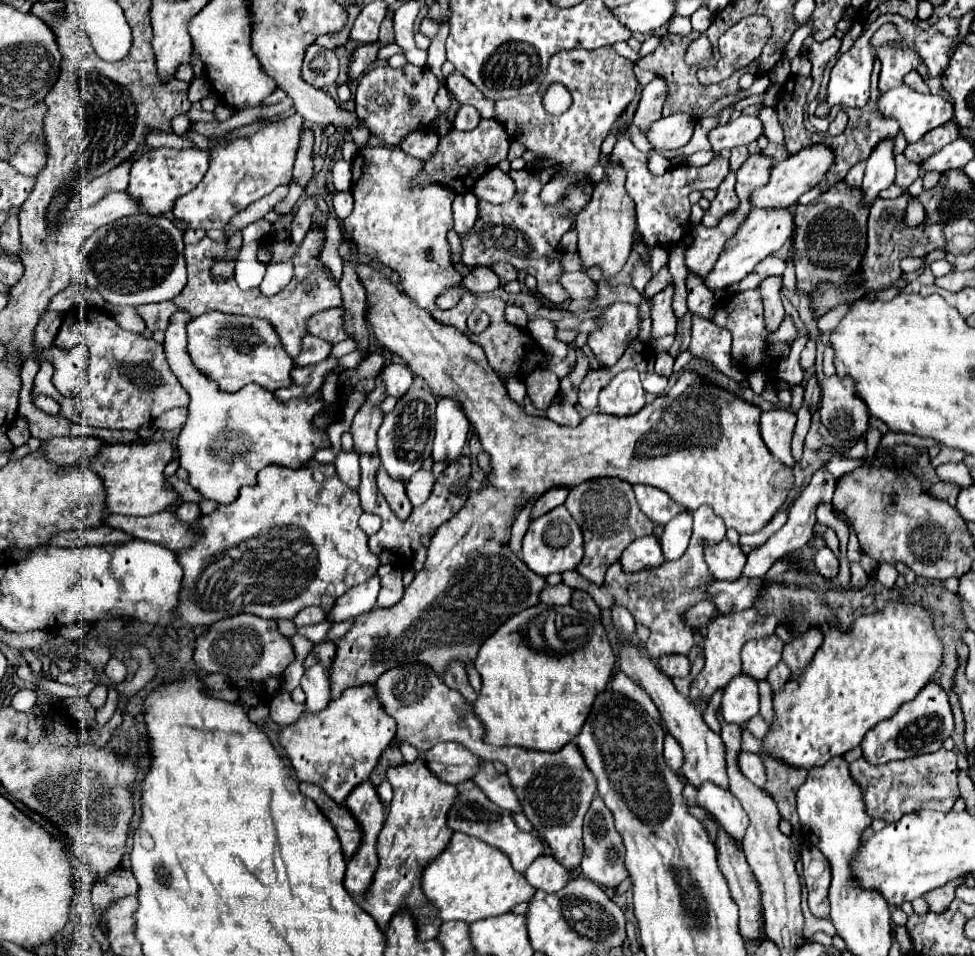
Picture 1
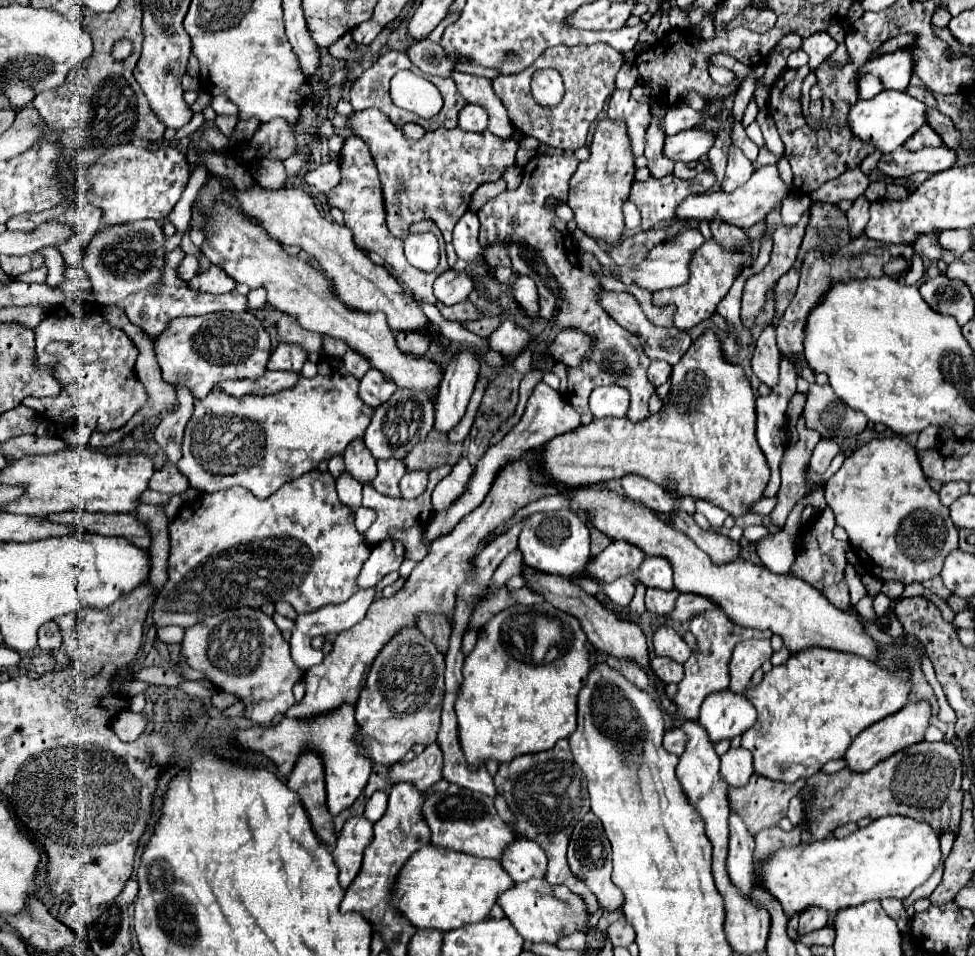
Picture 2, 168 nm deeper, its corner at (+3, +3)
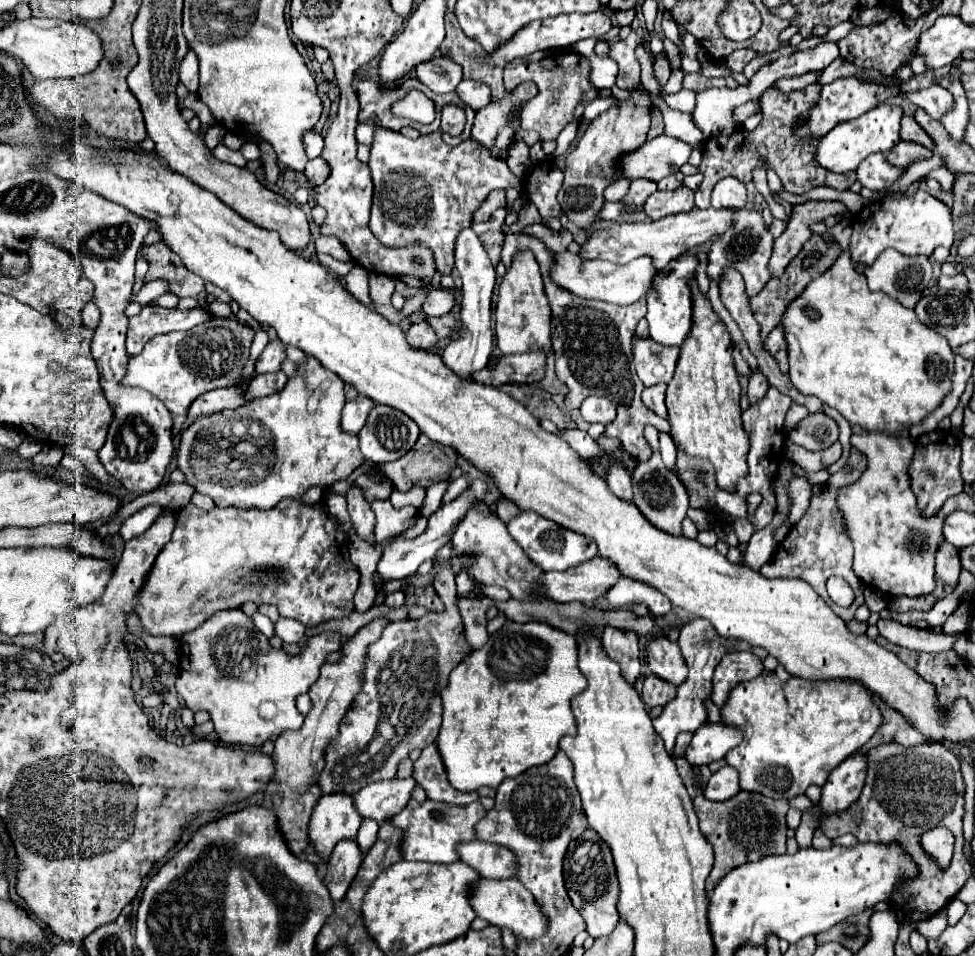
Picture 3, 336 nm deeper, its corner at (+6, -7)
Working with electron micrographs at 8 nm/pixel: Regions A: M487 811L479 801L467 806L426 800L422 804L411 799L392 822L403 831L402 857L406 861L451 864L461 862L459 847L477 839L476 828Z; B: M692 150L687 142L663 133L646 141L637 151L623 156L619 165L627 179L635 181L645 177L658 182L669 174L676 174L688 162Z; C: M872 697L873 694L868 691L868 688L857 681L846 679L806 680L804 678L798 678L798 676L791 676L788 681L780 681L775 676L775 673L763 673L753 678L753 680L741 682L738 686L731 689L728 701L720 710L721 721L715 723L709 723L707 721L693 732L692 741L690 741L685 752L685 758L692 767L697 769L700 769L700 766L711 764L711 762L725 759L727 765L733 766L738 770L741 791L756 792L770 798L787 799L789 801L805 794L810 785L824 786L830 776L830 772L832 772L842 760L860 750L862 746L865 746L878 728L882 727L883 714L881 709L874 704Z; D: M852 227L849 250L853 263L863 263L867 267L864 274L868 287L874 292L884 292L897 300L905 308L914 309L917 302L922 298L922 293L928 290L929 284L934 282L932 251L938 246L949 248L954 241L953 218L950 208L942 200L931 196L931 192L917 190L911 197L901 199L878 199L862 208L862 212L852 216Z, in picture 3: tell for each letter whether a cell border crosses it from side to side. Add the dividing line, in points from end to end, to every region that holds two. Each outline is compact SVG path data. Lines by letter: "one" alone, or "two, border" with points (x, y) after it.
A: one
B: one
C: two, border (721, 721), (736, 725), (742, 731), (741, 741), (725, 755), (725, 758)
D: two, border (929, 258), (921, 254), (904, 255), (892, 248), (887, 248), (867, 266)

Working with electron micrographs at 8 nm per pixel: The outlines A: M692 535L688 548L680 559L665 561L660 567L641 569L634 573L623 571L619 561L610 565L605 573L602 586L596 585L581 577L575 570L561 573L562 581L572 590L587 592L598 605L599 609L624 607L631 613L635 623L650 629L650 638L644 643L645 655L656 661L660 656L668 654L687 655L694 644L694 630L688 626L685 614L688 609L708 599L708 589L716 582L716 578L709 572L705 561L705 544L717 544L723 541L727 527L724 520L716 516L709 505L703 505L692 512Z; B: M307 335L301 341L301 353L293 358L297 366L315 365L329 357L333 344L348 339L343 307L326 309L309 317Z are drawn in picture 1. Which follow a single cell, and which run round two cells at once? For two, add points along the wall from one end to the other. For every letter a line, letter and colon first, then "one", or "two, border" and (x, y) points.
A: one
B: two, border (307, 334), (318, 336), (332, 344)

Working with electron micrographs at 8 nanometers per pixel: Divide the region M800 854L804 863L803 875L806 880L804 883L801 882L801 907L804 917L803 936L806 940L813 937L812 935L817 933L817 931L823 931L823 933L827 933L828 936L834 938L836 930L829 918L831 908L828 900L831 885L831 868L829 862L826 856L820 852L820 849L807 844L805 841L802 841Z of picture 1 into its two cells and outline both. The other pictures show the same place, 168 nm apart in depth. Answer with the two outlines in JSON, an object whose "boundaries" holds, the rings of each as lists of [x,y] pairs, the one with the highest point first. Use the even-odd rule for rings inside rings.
{"boundaries":[[[[802,841],[800,854],[804,863],[803,875],[807,888],[810,910],[813,916],[829,918],[830,904],[828,894],[831,885],[831,868],[820,849]]],[[[801,882],[801,907],[804,917],[803,936],[805,937],[805,940],[813,937],[812,935],[817,933],[817,931],[823,931],[823,933],[827,933],[828,936],[834,938],[836,930],[834,928],[834,924],[831,923],[830,918],[813,916],[812,910],[810,910],[807,900],[807,888],[805,887],[805,882]]]]}

